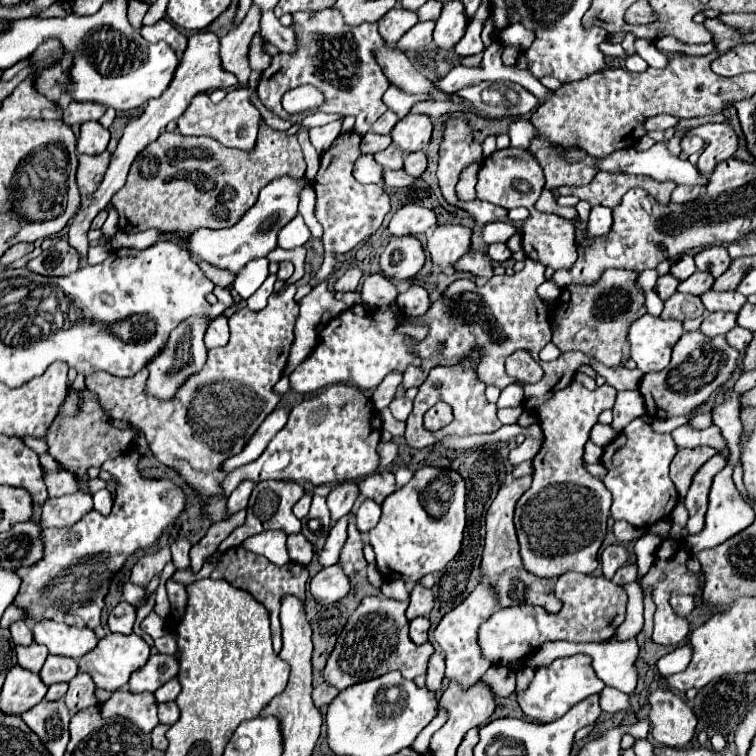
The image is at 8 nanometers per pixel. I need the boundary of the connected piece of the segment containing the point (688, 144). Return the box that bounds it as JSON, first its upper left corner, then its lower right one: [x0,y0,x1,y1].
[681,136,703,154]

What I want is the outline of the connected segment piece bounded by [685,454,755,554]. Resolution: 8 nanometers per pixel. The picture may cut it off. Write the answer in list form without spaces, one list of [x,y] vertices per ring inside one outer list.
[[[733,454],[731,460],[729,460],[729,464],[713,478],[713,486],[711,486],[711,492],[709,492],[709,510],[707,510],[707,518],[705,518],[705,528],[703,528],[703,532],[699,532],[699,534],[695,534],[695,536],[687,536],[687,538],[685,538],[685,544],[689,546],[689,550],[691,550],[693,554],[697,554],[697,550],[713,548],[713,546],[725,542],[727,538],[731,538],[733,534],[739,534],[739,532],[745,530],[745,528],[753,522],[753,518],[755,518],[751,506],[749,506],[747,502],[743,502],[743,498],[739,496],[739,492],[737,492],[737,488],[735,488],[735,484],[733,484],[733,478],[731,478],[733,466],[735,466],[737,462],[739,462],[739,456]]]

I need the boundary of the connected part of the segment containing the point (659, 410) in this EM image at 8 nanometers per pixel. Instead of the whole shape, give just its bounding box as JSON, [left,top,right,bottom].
[639,330,741,420]

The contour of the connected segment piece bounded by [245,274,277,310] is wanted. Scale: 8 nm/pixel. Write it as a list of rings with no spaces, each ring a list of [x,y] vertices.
[[[275,274],[267,276],[267,280],[261,284],[261,288],[259,288],[253,296],[249,296],[249,298],[245,300],[245,304],[247,304],[249,310],[261,310],[261,308],[267,306],[267,298],[269,298],[271,292],[273,292],[273,284],[275,284],[275,280],[277,280]]]

